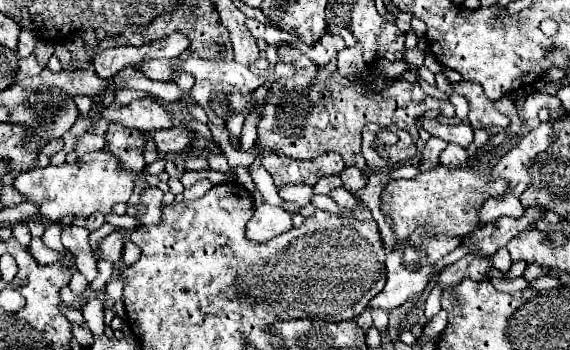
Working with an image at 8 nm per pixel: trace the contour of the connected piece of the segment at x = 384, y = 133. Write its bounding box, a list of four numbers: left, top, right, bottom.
[374,129,396,159]

